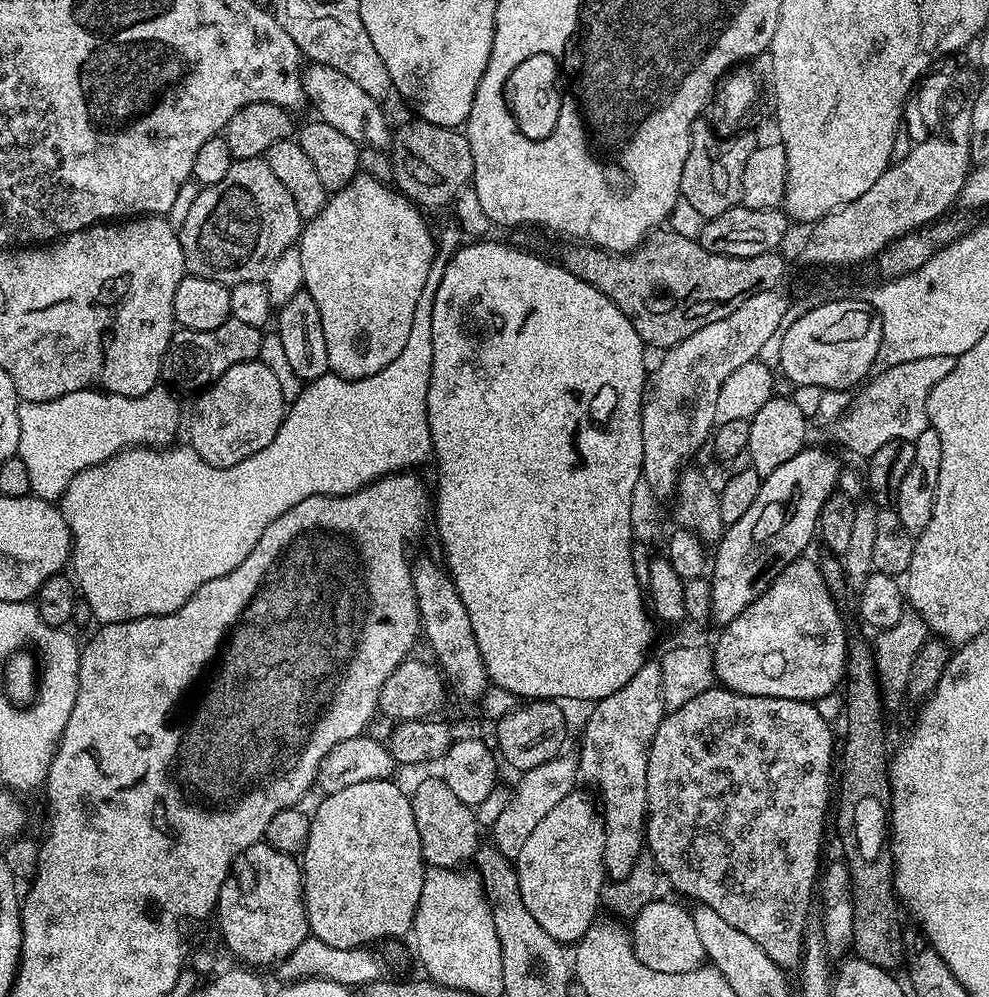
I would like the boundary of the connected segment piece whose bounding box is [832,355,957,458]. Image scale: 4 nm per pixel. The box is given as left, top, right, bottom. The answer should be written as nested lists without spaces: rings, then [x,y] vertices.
[[[955,356],[918,358],[913,362],[885,367],[882,374],[875,376],[861,387],[862,391],[848,405],[847,410],[832,426],[835,438],[852,453],[867,458],[879,447],[892,440],[915,441],[923,430],[930,427],[926,402],[929,391],[950,374],[957,365]]]

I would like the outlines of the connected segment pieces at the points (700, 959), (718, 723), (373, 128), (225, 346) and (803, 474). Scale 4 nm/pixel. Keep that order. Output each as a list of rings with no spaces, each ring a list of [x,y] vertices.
[[[655,898],[642,906],[630,924],[633,952],[650,970],[662,974],[683,974],[701,967],[706,957],[691,911],[672,900]]]
[[[713,686],[665,715],[654,734],[646,762],[646,848],[663,879],[672,880],[673,886],[682,895],[689,896],[692,902],[705,904],[710,910],[715,910],[723,920],[730,922],[730,926],[734,926],[734,930],[754,938],[754,942],[758,942],[758,946],[762,946],[762,950],[774,958],[776,965],[785,970],[799,969],[800,958],[804,954],[804,933],[810,924],[808,907],[814,904],[814,889],[818,884],[818,869],[821,867],[820,839],[824,836],[824,815],[830,812],[828,787],[834,784],[834,772],[830,770],[830,764],[834,762],[832,728],[827,718],[816,708],[819,707],[807,700],[747,696],[723,686]]]
[[[309,63],[303,69],[304,95],[307,103],[316,107],[315,115],[326,121],[334,130],[346,134],[346,138],[378,149],[387,149],[390,144],[390,127],[388,120],[384,117],[381,101],[376,100],[366,90],[361,90],[355,82],[350,82],[346,74],[338,74],[325,64]]]
[[[231,318],[222,322],[218,330],[180,328],[173,331],[160,367],[163,383],[173,389],[185,388],[188,392],[193,391],[192,393],[203,390],[218,378],[222,378],[222,374],[226,374],[226,370],[230,370],[232,366],[259,361],[264,335],[261,329],[246,326],[246,322]]]
[[[805,446],[801,452],[794,454],[794,458],[790,458],[790,462],[782,462],[782,466],[774,470],[774,474],[761,479],[758,498],[754,498],[750,510],[746,510],[746,514],[742,514],[738,522],[725,527],[722,541],[724,556],[717,560],[715,557],[710,564],[712,616],[717,620],[717,625],[723,626],[738,618],[738,614],[742,614],[742,610],[746,610],[750,602],[758,599],[772,585],[774,578],[778,578],[778,574],[782,574],[786,566],[790,566],[790,562],[801,559],[807,553],[804,551],[807,550],[808,543],[812,536],[814,540],[818,532],[822,506],[837,491],[841,467],[841,461],[836,461],[826,449]]]

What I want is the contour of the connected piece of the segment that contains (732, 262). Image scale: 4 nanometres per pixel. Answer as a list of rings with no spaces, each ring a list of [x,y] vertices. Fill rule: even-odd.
[[[657,230],[649,232],[636,249],[632,252],[617,254],[615,252],[606,252],[603,248],[595,246],[572,246],[568,253],[562,259],[563,267],[575,274],[578,278],[585,280],[590,286],[594,286],[594,290],[598,290],[602,294],[606,294],[606,298],[610,298],[610,302],[614,302],[618,306],[618,310],[622,310],[622,314],[626,314],[626,318],[630,318],[630,322],[634,326],[634,330],[638,330],[638,334],[645,342],[645,345],[652,344],[659,350],[667,350],[673,348],[678,342],[682,342],[686,338],[690,338],[690,334],[694,334],[698,330],[702,330],[702,326],[710,326],[710,322],[718,322],[724,320],[726,314],[734,314],[734,310],[738,310],[738,306],[742,306],[742,302],[746,302],[746,298],[750,298],[756,292],[767,292],[775,289],[776,284],[784,276],[784,260],[780,257],[779,251],[763,252],[757,256],[750,258],[738,258],[737,256],[723,256],[722,254],[714,254],[710,250],[706,250],[699,240],[691,240],[690,238],[682,238],[682,234],[673,232],[671,230]]]

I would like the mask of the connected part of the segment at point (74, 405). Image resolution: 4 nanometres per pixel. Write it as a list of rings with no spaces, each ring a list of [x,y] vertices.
[[[157,386],[141,396],[119,396],[113,392],[84,388],[50,402],[22,402],[18,406],[18,454],[26,462],[30,474],[31,495],[39,500],[59,501],[66,486],[82,470],[106,462],[126,448],[137,446],[168,446],[173,443],[176,431],[181,431],[180,408],[167,387]]]

